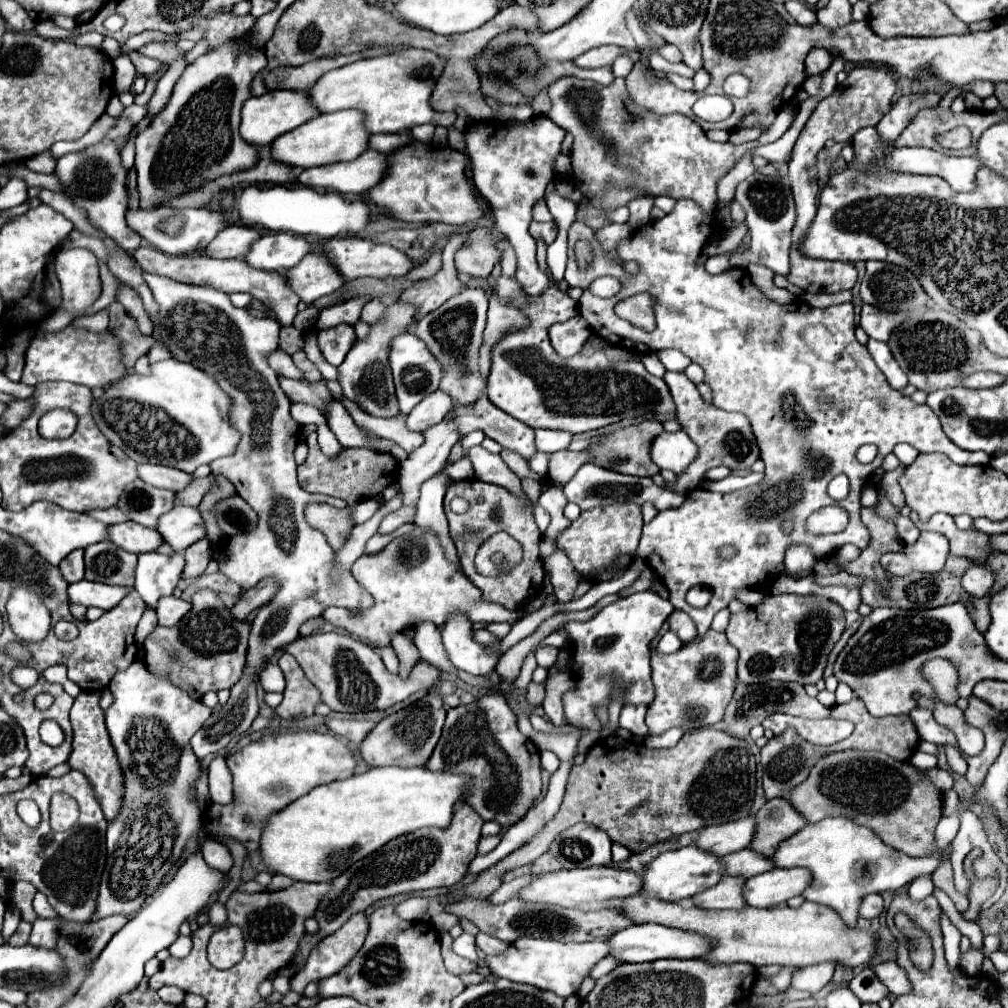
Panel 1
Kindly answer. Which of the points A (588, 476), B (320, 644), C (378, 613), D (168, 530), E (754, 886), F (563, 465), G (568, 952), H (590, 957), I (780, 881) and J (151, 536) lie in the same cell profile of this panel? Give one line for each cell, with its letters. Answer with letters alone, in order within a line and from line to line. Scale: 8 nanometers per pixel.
A
B
C
D
E I
F
G H
J

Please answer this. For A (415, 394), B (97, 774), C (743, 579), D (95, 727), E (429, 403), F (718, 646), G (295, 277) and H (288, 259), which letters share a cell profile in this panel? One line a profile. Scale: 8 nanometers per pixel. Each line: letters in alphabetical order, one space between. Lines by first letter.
A
B D
C
E
F
G
H

